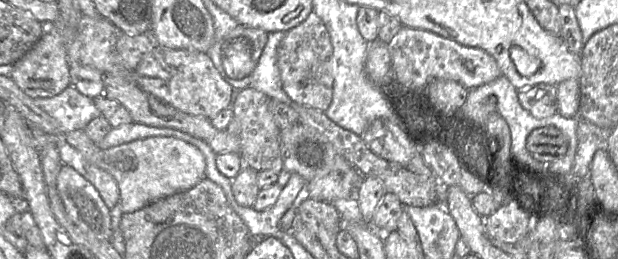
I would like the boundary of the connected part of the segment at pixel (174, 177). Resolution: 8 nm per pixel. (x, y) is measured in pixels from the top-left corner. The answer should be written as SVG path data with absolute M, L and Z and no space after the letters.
M84 129L73 130L66 134L69 144L79 150L93 164L111 174L116 180L120 192L120 205L125 213L133 213L158 200L176 193L187 191L206 178L206 159L194 145L175 137L148 137L128 142L117 147L103 150L86 134Z

